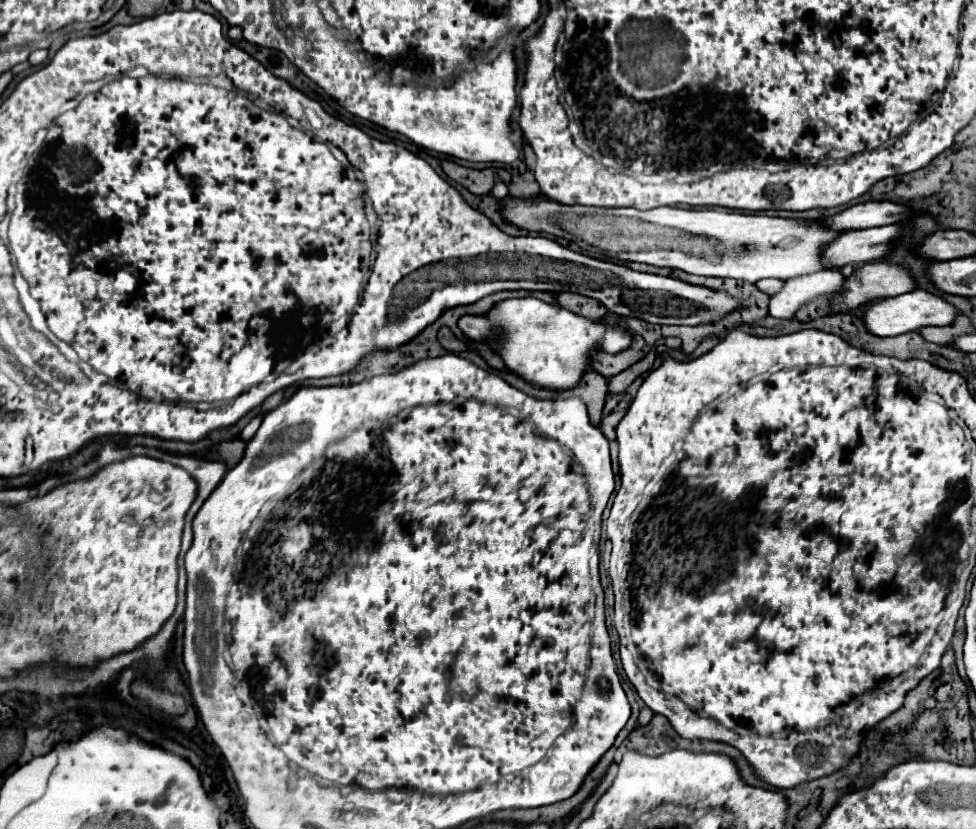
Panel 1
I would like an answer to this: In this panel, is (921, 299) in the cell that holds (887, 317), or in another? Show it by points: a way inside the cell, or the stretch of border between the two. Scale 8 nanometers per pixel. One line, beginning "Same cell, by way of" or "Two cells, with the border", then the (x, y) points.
Same cell, by way of (890, 314)

